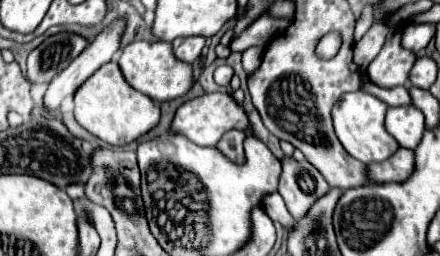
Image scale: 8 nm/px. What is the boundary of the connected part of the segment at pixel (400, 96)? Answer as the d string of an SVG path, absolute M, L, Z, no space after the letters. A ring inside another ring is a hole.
M368 82L368 86L362 86L362 90L370 92L376 98L380 98L388 106L408 106L408 104L412 104L412 98L410 98L406 86L396 86L396 88L386 90L386 88L380 88L380 86Z

